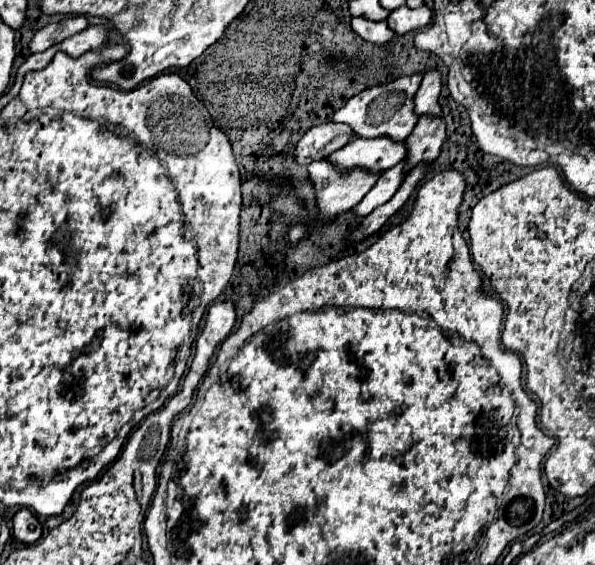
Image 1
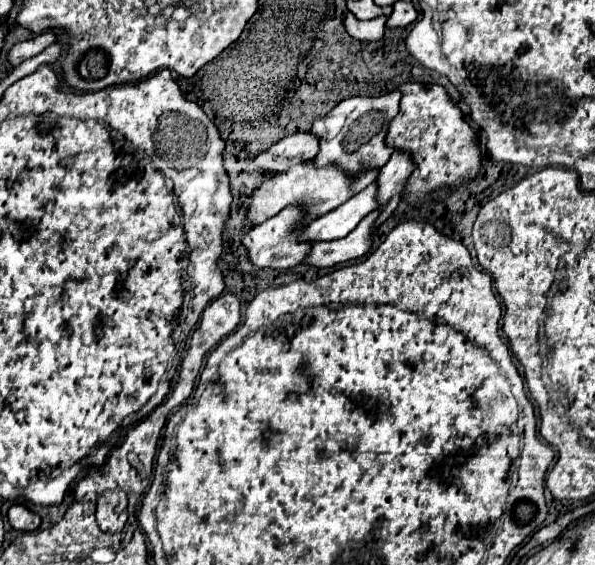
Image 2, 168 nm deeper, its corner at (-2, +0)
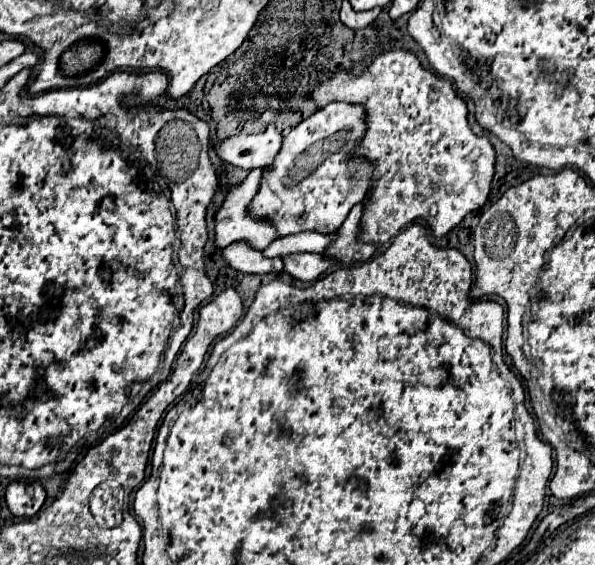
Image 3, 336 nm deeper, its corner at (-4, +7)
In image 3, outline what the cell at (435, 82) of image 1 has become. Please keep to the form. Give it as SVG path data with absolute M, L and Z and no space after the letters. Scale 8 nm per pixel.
M393 49L373 60L369 70L361 76L337 72L327 84L321 84L313 90L313 98L319 108L327 102L361 102L367 110L367 134L361 146L353 154L367 156L377 160L373 174L373 190L369 204L363 214L363 240L375 242L377 246L387 242L393 234L407 226L415 218L423 218L431 224L435 236L445 236L453 226L457 226L467 212L477 210L487 200L493 178L495 150L485 136L473 134L467 124L467 106L457 96L451 86L451 80L439 78L433 72L421 68L419 60L405 49Z

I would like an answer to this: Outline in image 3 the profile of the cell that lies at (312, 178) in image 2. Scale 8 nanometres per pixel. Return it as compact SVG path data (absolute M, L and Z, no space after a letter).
M255 168L255 170L249 172L249 176L239 186L235 186L227 194L225 204L221 206L221 210L215 216L215 244L219 248L225 248L227 244L233 244L235 240L247 240L253 248L265 250L273 240L277 240L277 228L275 228L275 224L271 220L265 220L265 218L255 218L251 214L251 210L249 210L251 200L259 192L261 178L263 178L263 170L261 168Z

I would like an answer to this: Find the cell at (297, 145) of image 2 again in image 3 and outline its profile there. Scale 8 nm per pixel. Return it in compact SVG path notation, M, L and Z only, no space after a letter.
M271 124L261 134L239 134L227 138L217 150L217 154L221 160L233 166L253 170L269 166L279 154L281 146L283 146L283 136Z

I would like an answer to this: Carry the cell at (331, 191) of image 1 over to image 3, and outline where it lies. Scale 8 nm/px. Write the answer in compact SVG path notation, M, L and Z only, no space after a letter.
M233 242L231 246L223 248L223 258L227 264L245 274L267 274L267 272L281 272L283 260L281 258L267 258L261 250L249 246L247 242Z

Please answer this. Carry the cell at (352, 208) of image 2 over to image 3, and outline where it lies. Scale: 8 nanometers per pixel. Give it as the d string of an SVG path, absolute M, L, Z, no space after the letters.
M305 230L305 232L275 240L275 244L269 244L263 250L263 254L267 258L275 258L275 256L287 256L293 252L325 252L327 246L335 240L337 240L337 230L329 234L321 234L317 230Z

